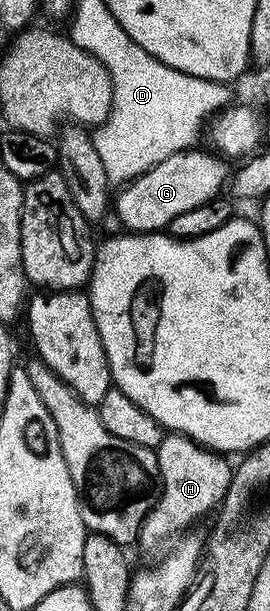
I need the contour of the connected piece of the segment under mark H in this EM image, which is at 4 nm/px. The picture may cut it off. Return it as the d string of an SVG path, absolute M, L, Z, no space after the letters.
M165 433L154 451L160 469L160 487L156 503L145 513L140 524L138 545L144 550L158 549L167 538L183 535L189 529L187 526L198 521L203 514L211 515L223 502L234 469L225 455L199 446L185 434Z

